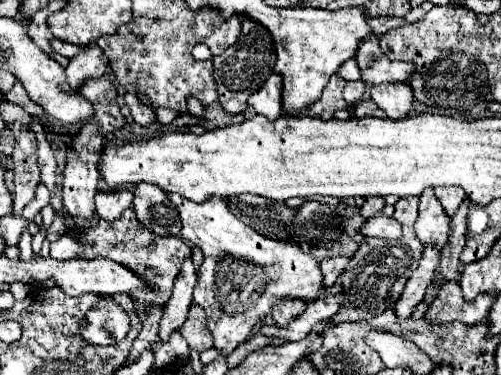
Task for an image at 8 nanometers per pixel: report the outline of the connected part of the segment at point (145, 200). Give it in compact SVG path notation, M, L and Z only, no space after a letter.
M139 183L133 191L133 209L137 219L155 235L179 235L179 213L175 211L173 203L167 199L167 193L155 185Z

